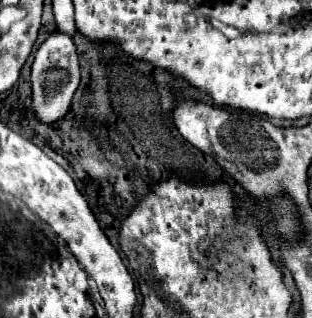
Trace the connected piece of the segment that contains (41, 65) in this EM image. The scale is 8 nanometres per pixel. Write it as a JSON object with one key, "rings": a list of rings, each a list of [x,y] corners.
{"rings":[[[51,32],[49,38],[39,46],[33,66],[31,66],[31,82],[33,82],[33,108],[41,122],[51,124],[63,118],[71,106],[71,98],[79,86],[79,60],[77,48],[69,34]]]}

